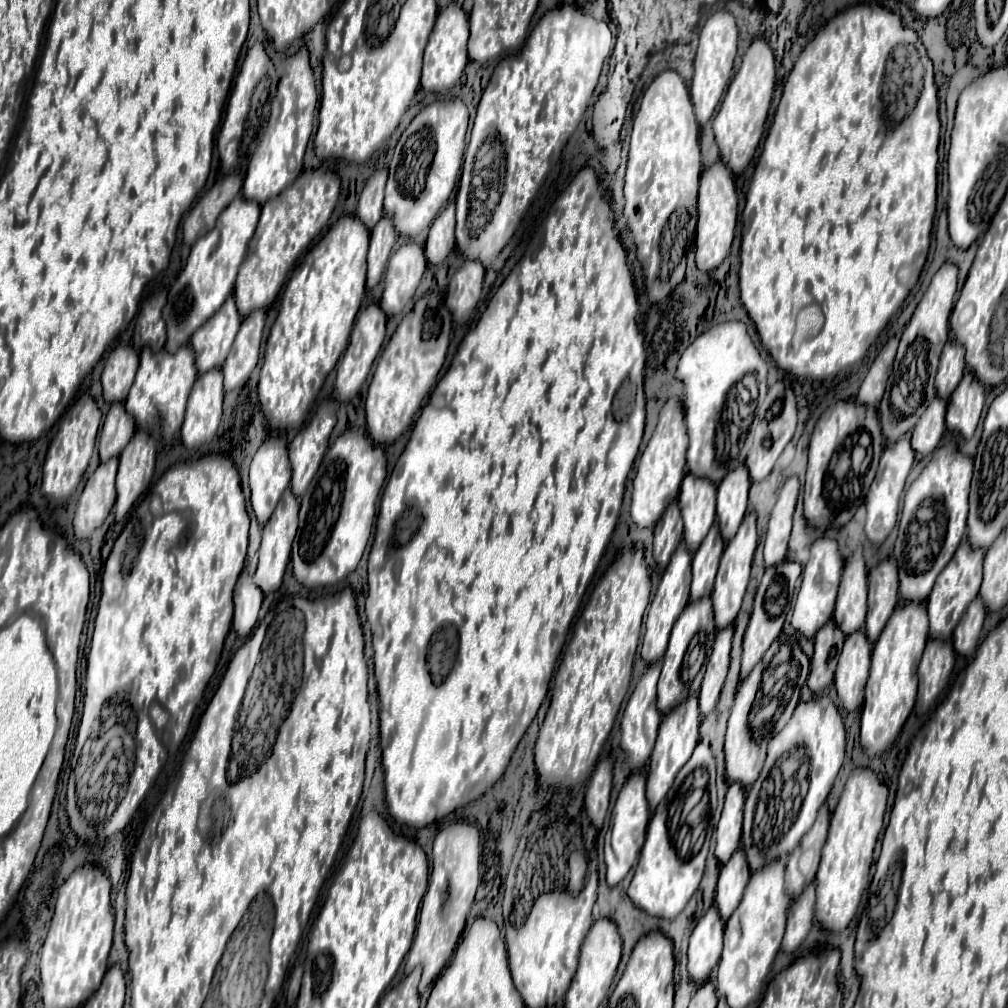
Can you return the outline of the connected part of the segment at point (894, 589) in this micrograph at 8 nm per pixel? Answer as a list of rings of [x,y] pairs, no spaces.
[[[886,559],[876,569],[868,573],[868,617],[866,617],[866,635],[868,641],[878,641],[878,633],[886,627],[892,611],[898,605],[898,569],[896,561]]]

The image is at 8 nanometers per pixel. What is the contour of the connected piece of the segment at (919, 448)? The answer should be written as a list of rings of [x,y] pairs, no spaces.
[[[934,399],[926,405],[914,435],[912,435],[912,449],[916,451],[916,457],[922,461],[928,455],[932,455],[936,451],[936,447],[942,441],[942,435],[946,431],[946,423],[944,423],[944,415],[946,415],[946,401],[942,399]]]

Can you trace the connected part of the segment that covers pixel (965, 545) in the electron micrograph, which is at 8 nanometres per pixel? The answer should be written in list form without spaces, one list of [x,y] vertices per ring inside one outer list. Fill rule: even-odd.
[[[962,541],[950,563],[944,567],[944,571],[938,575],[936,585],[928,597],[928,617],[930,617],[930,637],[932,639],[952,639],[954,627],[958,625],[960,617],[968,609],[970,601],[978,597],[980,583],[982,583],[982,561],[984,551],[972,551],[968,541]]]

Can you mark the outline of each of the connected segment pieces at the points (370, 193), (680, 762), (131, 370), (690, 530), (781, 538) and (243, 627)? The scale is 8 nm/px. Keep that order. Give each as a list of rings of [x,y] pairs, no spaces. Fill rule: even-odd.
[[[380,169],[376,171],[362,195],[360,195],[360,201],[358,201],[358,219],[368,227],[368,229],[374,229],[374,225],[382,219],[384,215],[384,187],[386,187],[386,177],[388,177],[388,171]]]
[[[688,697],[686,703],[682,703],[680,707],[676,707],[672,713],[668,713],[664,717],[664,721],[660,725],[658,739],[656,739],[654,753],[652,753],[650,763],[648,763],[648,791],[646,791],[646,795],[648,795],[648,805],[652,811],[666,797],[666,793],[672,787],[678,771],[686,765],[694,747],[698,745],[698,727],[700,727],[700,711],[698,711],[698,699],[696,697]]]
[[[116,347],[106,359],[102,373],[102,389],[106,403],[124,403],[134,383],[140,355],[132,347]]]
[[[688,473],[680,487],[678,505],[684,519],[684,543],[694,553],[716,519],[716,485]]]
[[[792,477],[784,483],[784,487],[778,493],[778,501],[770,515],[766,545],[764,545],[766,567],[780,565],[786,559],[788,539],[790,539],[790,529],[792,529],[792,513],[796,507],[798,489],[800,489],[800,483],[796,477]]]
[[[244,569],[238,583],[236,583],[236,591],[234,591],[234,621],[232,621],[232,629],[236,631],[236,635],[240,637],[248,637],[256,623],[258,623],[258,613],[262,607],[262,591],[254,585],[252,577],[248,575],[248,571]]]

